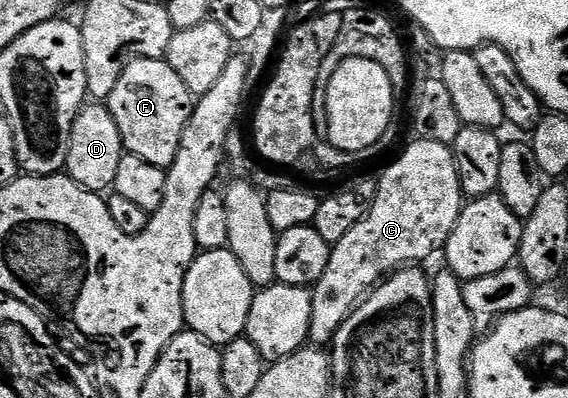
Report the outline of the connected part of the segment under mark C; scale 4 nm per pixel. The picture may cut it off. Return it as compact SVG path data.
M413 140L413 143L398 156L397 162L386 168L385 175L380 175L371 212L330 249L327 269L312 289L313 308L309 342L317 348L328 347L358 302L386 276L410 264L421 264L424 258L431 257L436 250L438 253L451 236L455 220L459 220L461 215L462 205L459 172L455 168L452 149L438 142Z

